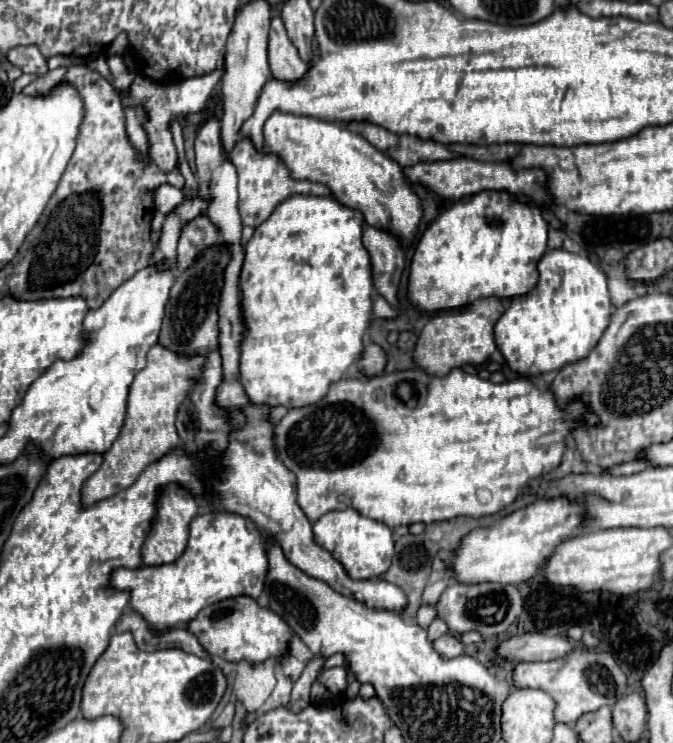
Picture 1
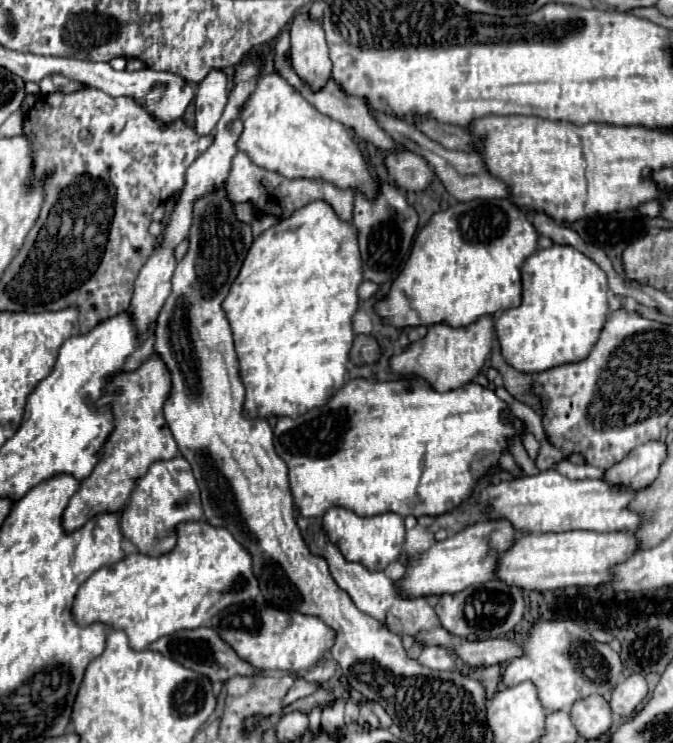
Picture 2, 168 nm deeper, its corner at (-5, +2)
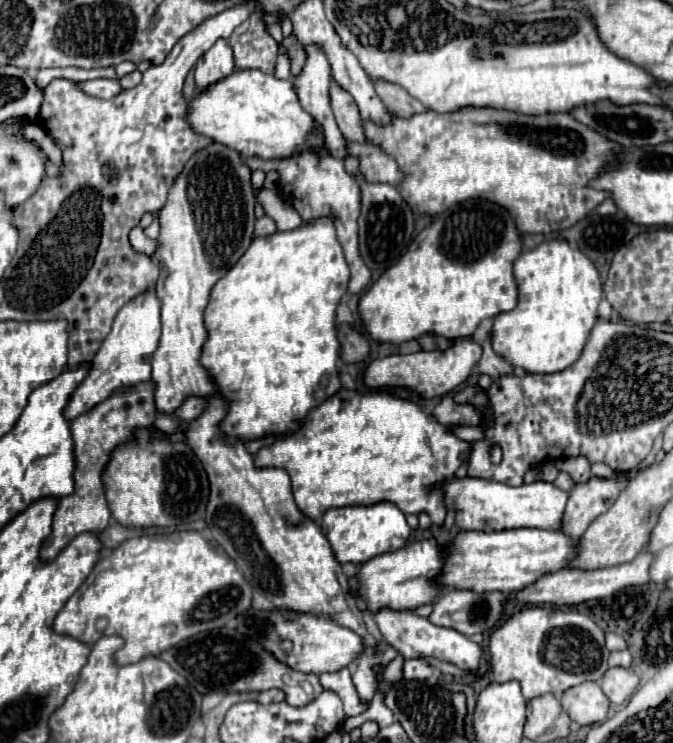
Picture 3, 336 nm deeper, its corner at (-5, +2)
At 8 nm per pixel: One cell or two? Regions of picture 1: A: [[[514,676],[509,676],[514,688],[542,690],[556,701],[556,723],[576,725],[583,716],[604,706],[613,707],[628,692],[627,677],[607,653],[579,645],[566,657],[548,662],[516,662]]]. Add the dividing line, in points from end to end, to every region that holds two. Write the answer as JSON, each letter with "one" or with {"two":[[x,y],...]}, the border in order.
{"A":"one"}

